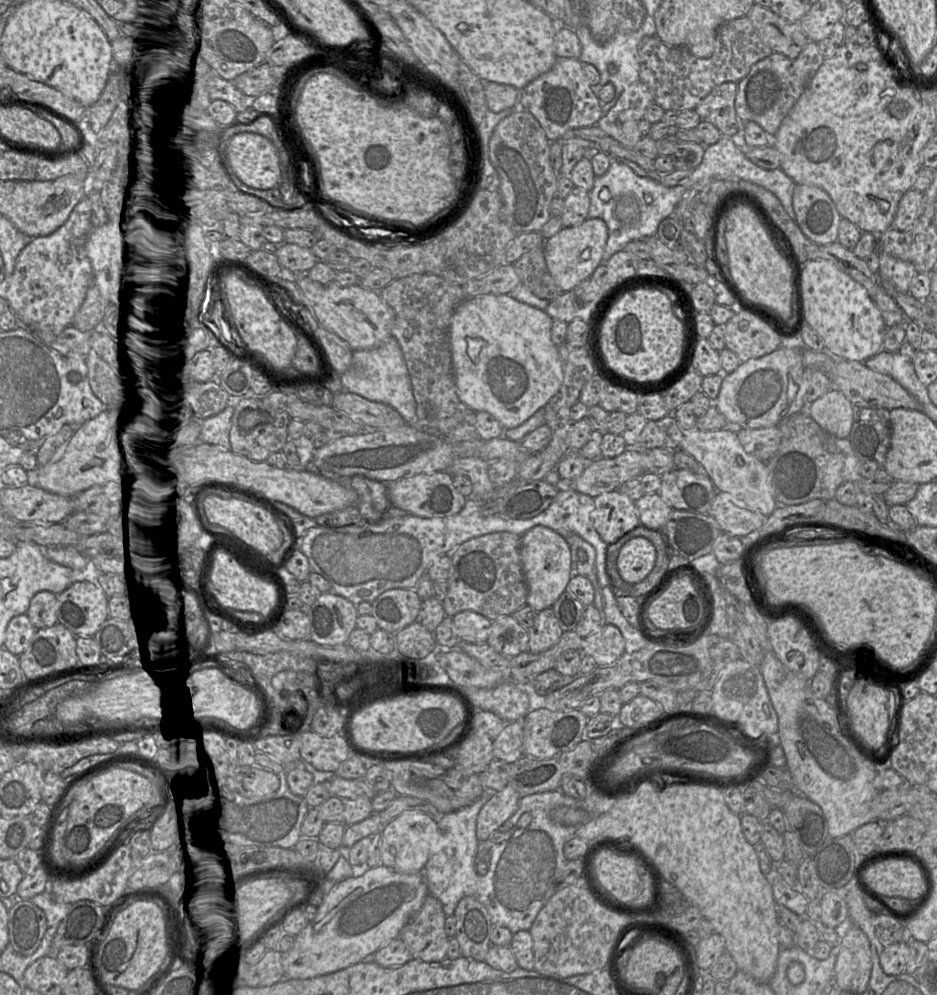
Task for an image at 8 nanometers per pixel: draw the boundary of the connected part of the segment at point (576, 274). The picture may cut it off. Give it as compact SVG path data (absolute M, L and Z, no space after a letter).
M588 218L576 226L563 227L557 234L544 241L547 268L563 292L572 290L592 276L603 262L607 239L608 228L605 221L600 218Z

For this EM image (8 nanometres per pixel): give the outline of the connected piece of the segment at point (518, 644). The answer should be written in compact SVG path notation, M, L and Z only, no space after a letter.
M510 615L492 621L486 643L499 654L512 658L528 651L528 641L528 630Z

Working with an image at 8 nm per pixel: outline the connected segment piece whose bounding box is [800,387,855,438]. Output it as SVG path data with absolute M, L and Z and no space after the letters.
M832 388L805 407L800 413L809 414L826 432L848 438L854 420L855 406L837 388Z

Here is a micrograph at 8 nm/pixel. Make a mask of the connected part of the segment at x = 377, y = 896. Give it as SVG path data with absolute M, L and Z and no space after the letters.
M383 865L369 868L359 877L349 877L336 883L324 897L312 922L296 935L292 949L283 953L284 979L324 976L364 962L366 957L373 956L379 949L400 937L403 928L421 908L427 895L424 872L396 872Z

